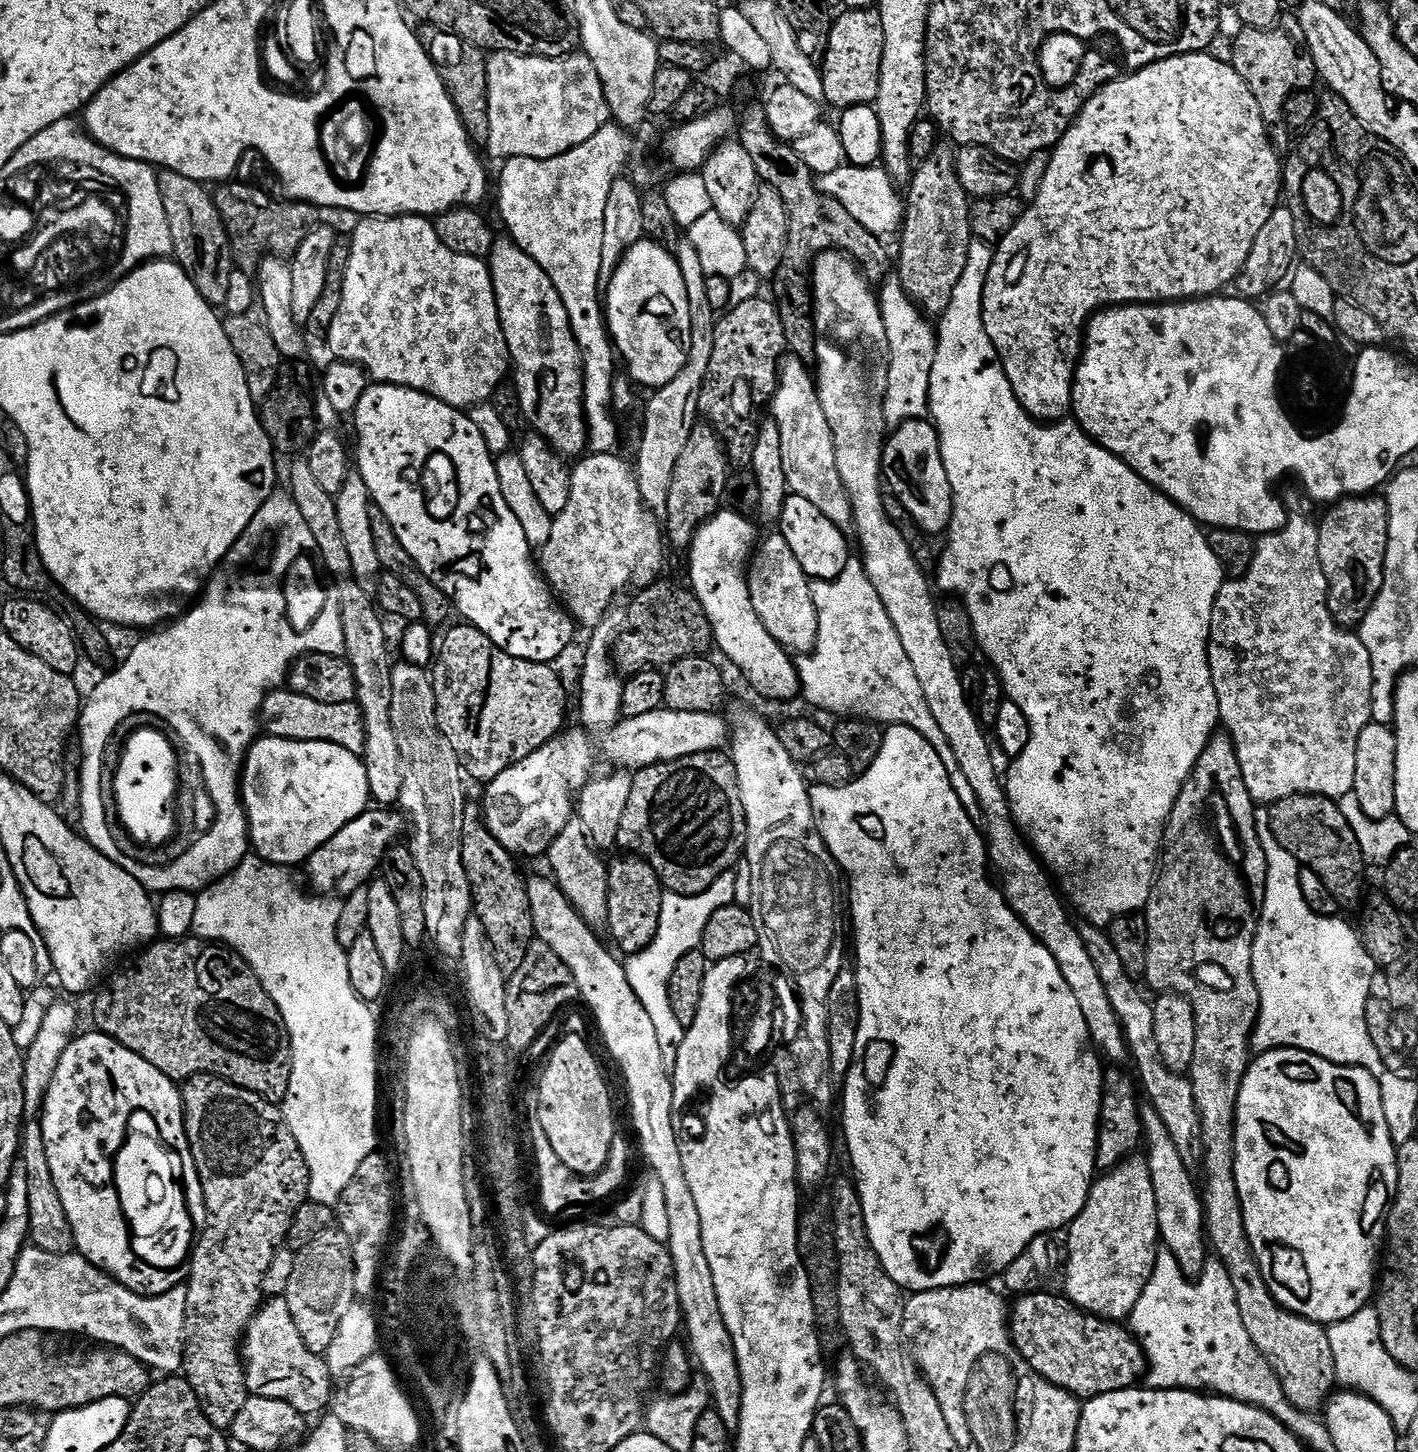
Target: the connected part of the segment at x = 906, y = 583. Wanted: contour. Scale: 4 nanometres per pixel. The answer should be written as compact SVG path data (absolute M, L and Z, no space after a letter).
M833 250L831 252L820 252L820 253L818 253L816 255L816 261L814 261L814 263L812 264L812 274L811 274L811 277L810 277L810 283L812 285L812 298L813 298L813 301L814 301L814 328L815 328L815 331L817 333L819 333L819 335L820 335L820 332L821 332L822 335L829 336L829 338L832 339L832 340L824 340L824 341L821 342L821 344L820 344L820 341L819 341L819 343L817 343L815 345L815 348L814 348L815 363L817 363L817 362L820 363L820 365L818 365L817 368L814 368L814 375L815 375L815 378L816 378L816 389L818 390L818 398L822 402L822 411L823 411L823 413L826 414L826 422L828 422L830 424L830 430L834 434L834 446L836 447L836 457L838 458L838 474L842 474L842 484L844 486L846 486L846 490L850 494L850 502L852 503L852 519L854 521L854 536L857 536L857 538L860 539L860 548L861 548L862 551L864 551L864 553L862 553L862 559L863 559L863 562L864 562L864 572L870 578L870 582L874 586L874 590L878 590L878 598L882 598L882 606L886 610L886 614L890 614L890 622L894 622L894 630L898 630L898 638L902 642L902 650L906 650L906 658L910 662L910 666L914 666L914 675L916 677L918 677L918 683L921 684L921 686L922 686L922 694L926 694L926 702L928 703L928 705L930 705L930 714L934 714L934 719L937 720L939 728L942 729L942 734L946 734L946 742L950 742L950 750L954 750L954 758L958 758L958 767L961 768L962 774L966 774L966 782L968 783L968 788L970 790L974 790L974 796L976 798L978 798L978 804L980 806L980 809L982 810L982 814L984 815L984 818L983 818L983 821L982 821L982 835L983 835L983 837L984 837L984 839L985 839L985 841L987 843L987 846L988 846L988 862L989 862L989 865L991 865L991 867L994 869L995 875L996 875L996 872L997 872L998 875L1000 875L1000 880L998 879L998 884L999 884L999 887L1002 889L1005 898L1008 900L1008 905L1010 905L1012 907L1012 909L1014 910L1014 914L1017 916L1017 918L1019 918L1019 920L1021 920L1024 923L1024 925L1028 927L1028 929L1030 930L1030 934L1034 934L1034 938L1038 938L1038 942L1042 942L1042 946L1046 946L1046 950L1050 950L1050 954L1054 954L1054 962L1058 962L1058 970L1062 970L1062 978L1066 978L1067 984L1070 985L1070 994L1074 994L1074 998L1076 999L1076 1001L1078 1001L1078 1007L1080 1007L1080 1009L1082 1009L1082 1015L1086 1018L1086 1026L1090 1030L1090 1038L1092 1039L1093 1045L1095 1045L1095 1047L1098 1049L1099 1055L1101 1057L1103 1057L1103 1059L1105 1061L1108 1061L1108 1060L1125 1060L1125 1061L1127 1061L1129 1059L1128 1043L1126 1042L1126 1038L1124 1037L1124 1031L1122 1030L1122 1026L1118 1022L1118 1014L1114 1014L1114 1006L1110 1006L1110 997L1108 997L1108 995L1106 994L1106 986L1102 986L1102 978L1098 974L1098 966L1094 966L1094 958L1090 958L1090 950L1086 950L1086 942L1082 942L1082 938L1080 937L1080 929L1077 926L1077 923L1076 922L1073 923L1071 918L1068 917L1069 909L1066 907L1065 901L1061 898L1061 895L1057 892L1057 889L1054 887L1053 879L1049 876L1049 873L1046 871L1043 863L1041 863L1041 861L1038 859L1035 851L1033 851L1033 849L1030 847L1024 833L1021 832L1019 826L1017 826L1016 819L1014 819L1013 816L1012 816L1012 807L1010 806L1010 802L1008 801L1008 794L1007 794L1007 791L1006 791L1006 784L1005 784L1005 781L1002 779L1001 773L1000 773L1000 776L999 776L998 773L996 773L996 760L995 760L994 757L992 757L992 748L991 748L990 745L988 745L988 736L987 736L986 733L984 733L983 726L980 725L981 717L978 715L978 712L977 712L978 717L976 717L976 712L975 712L974 709L972 709L971 702L968 701L968 692L967 692L966 689L964 689L964 680L963 680L962 677L960 677L960 668L959 668L959 666L956 665L956 664L959 664L958 660L957 660L957 657L953 656L952 651L950 650L950 646L946 646L946 638L942 638L942 626L938 626L938 610L936 609L938 600L937 600L937 597L936 598L932 597L932 588L931 588L930 585L928 585L929 577L918 566L918 562L916 561L916 559L914 558L914 554L912 553L912 547L910 547L910 545L908 545L908 543L906 542L906 538L902 538L902 534L900 533L900 528L898 527L898 525L895 524L895 522L893 522L893 520L890 519L888 517L888 515L886 514L886 506L884 505L885 493L883 491L880 492L880 484L881 484L881 488L882 488L882 473L884 471L884 445L886 443L886 437L889 435L889 432L890 432L890 425L888 424L888 422L886 420L886 414L884 413L884 399L886 398L887 382L889 381L889 377L890 377L891 350L890 350L890 342L888 342L887 338L886 338L886 325L883 322L883 314L882 314L882 310L880 309L880 301L878 299L877 289L875 287L873 287L873 289L872 289L871 286L868 285L867 278L869 279L869 277L866 275L865 269L863 267L861 267L861 265L857 264L856 261L853 260L852 257L848 255L848 253L841 252L839 250Z

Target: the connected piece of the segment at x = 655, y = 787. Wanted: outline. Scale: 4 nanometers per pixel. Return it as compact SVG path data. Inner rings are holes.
M717 750L714 752L703 752L702 754L694 754L693 756L683 756L677 760L671 760L665 764L655 764L649 768L639 769L632 776L632 785L630 786L630 798L626 801L626 810L622 813L622 822L618 827L618 836L616 843L620 848L624 847L625 853L638 856L645 860L647 864L654 870L654 874L660 879L661 885L667 891L677 892L679 896L697 896L707 890L707 888L718 879L723 872L731 872L737 866L736 863L741 863L742 857L745 855L746 848L742 840L742 833L745 827L740 825L740 806L742 798L740 797L739 784L736 781L735 763L731 755L725 754L723 751ZM720 812L724 812L724 816L728 816L728 824L721 826Z

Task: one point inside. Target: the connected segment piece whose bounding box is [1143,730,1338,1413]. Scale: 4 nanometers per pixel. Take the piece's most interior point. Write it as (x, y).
(1202, 913)

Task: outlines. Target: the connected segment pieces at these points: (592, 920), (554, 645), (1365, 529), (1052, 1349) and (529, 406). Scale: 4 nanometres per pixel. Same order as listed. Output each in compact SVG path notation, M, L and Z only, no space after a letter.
M576 826L562 829L546 853L546 861L552 867L551 879L572 903L576 913L595 930L603 929L608 922L608 864L600 861L600 856L585 833Z
M372 382L369 383L365 393L362 394L361 401L357 404L354 419L356 419L356 440L360 443L357 448L356 445L354 448L355 467L359 471L362 482L366 482L368 492L372 495L372 503L380 507L382 514L386 514L386 522L394 526L394 534L398 534L398 542L402 542L406 554L410 554L410 558L416 563L421 574L430 578L430 582L434 582L434 586L438 586L438 590L446 594L453 609L457 613L461 612L464 615L461 617L467 623L482 630L482 634L486 634L486 638L490 638L490 642L494 642L499 648L504 648L506 654L539 664L556 662L556 659L571 646L572 639L578 631L577 625L558 603L552 589L548 587L547 580L543 579L538 571L534 549L530 546L530 542L526 542L526 534L518 518L514 518L510 506L506 506L506 498L502 498L502 486L498 486L498 470L494 454L486 446L486 438L482 438L478 426L474 426L471 415L467 411L451 408L446 402L428 396L425 392L397 384Z
M1383 495L1350 496L1336 501L1327 509L1324 521L1319 521L1318 558L1322 558L1322 570L1328 583L1328 605L1337 624L1349 630L1355 629L1366 618L1370 606L1378 598L1384 581L1384 563L1388 545L1388 504Z
M1037 1290L1021 1295L1020 1300L1010 1308L1010 1331L1012 1344L1018 1350L1021 1361L1028 1364L1041 1376L1041 1381L1053 1384L1071 1392L1077 1398L1091 1398L1131 1388L1142 1376L1142 1353L1136 1337L1123 1323L1102 1320L1099 1316L1089 1316L1076 1307L1067 1296Z
M497 235L492 253L486 257L486 263L494 282L502 334L506 334L514 380L516 376L516 396L520 399L520 412L528 419L528 424L532 427L529 429L535 435L541 436L555 452L565 458L583 457L588 447L588 424L584 421L584 359L572 333L566 306L562 306L562 298L558 290L554 290L554 282L550 282L546 270L542 270L542 266L538 266L538 262L534 262L530 254L520 249L511 236Z

